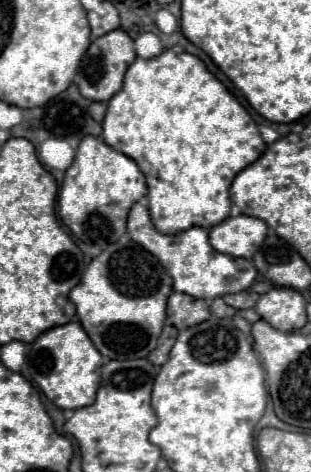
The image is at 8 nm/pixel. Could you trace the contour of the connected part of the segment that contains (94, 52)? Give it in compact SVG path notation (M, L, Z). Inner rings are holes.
M112 30L96 40L92 40L90 48L86 50L80 70L74 78L74 84L80 88L80 94L88 100L94 102L108 102L120 88L122 88L122 78L130 66L130 62L134 62L136 52L134 52L134 40L124 32L124 30Z

